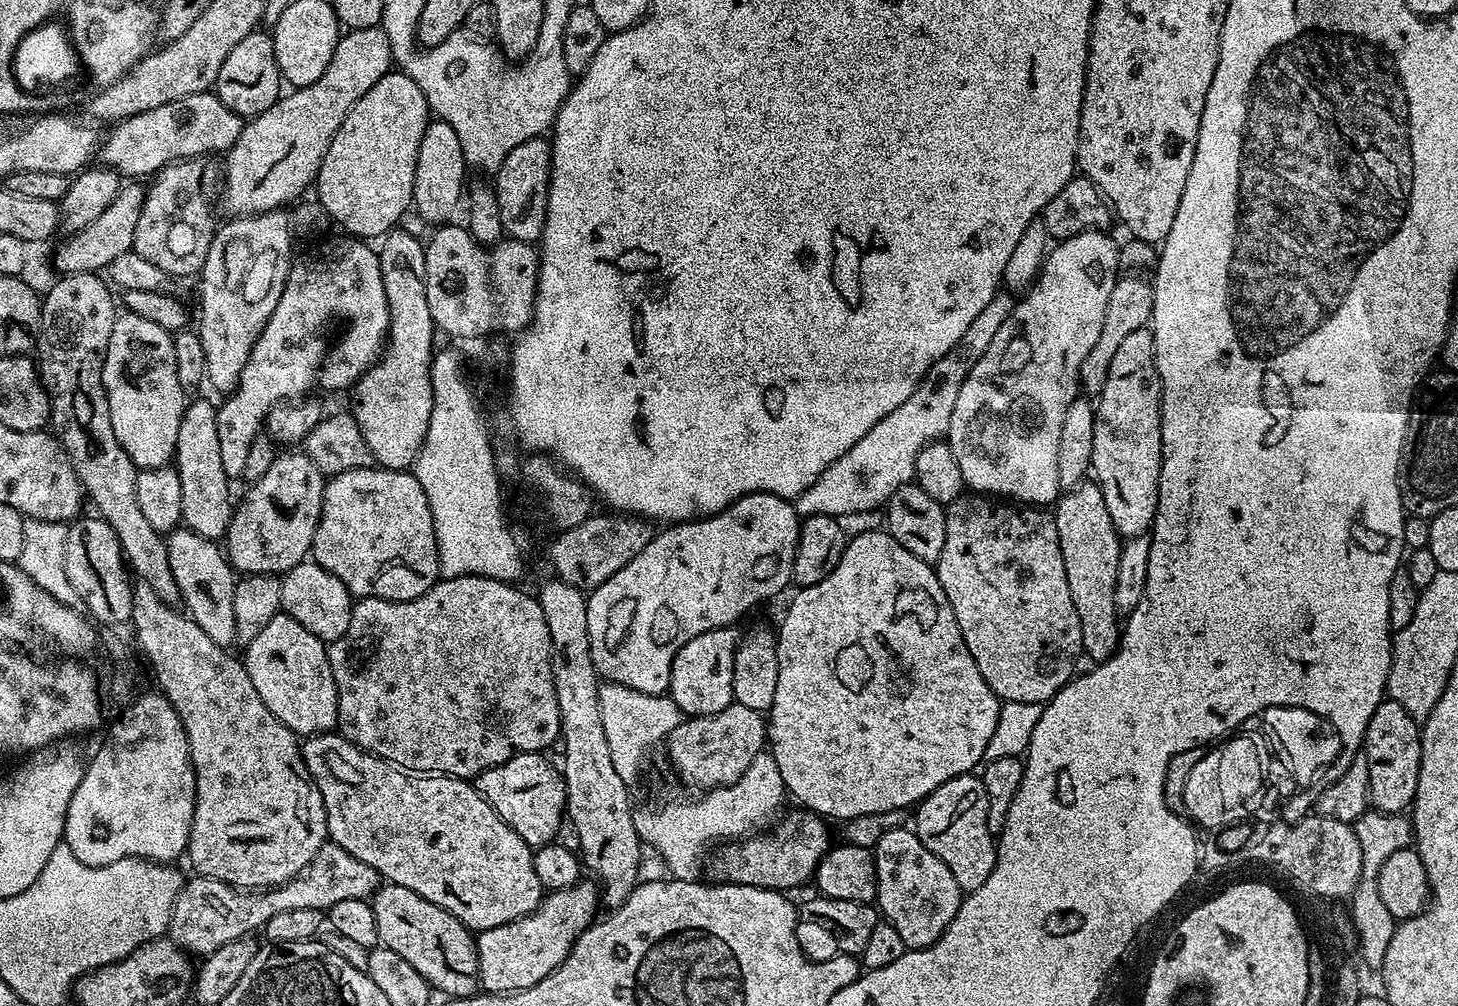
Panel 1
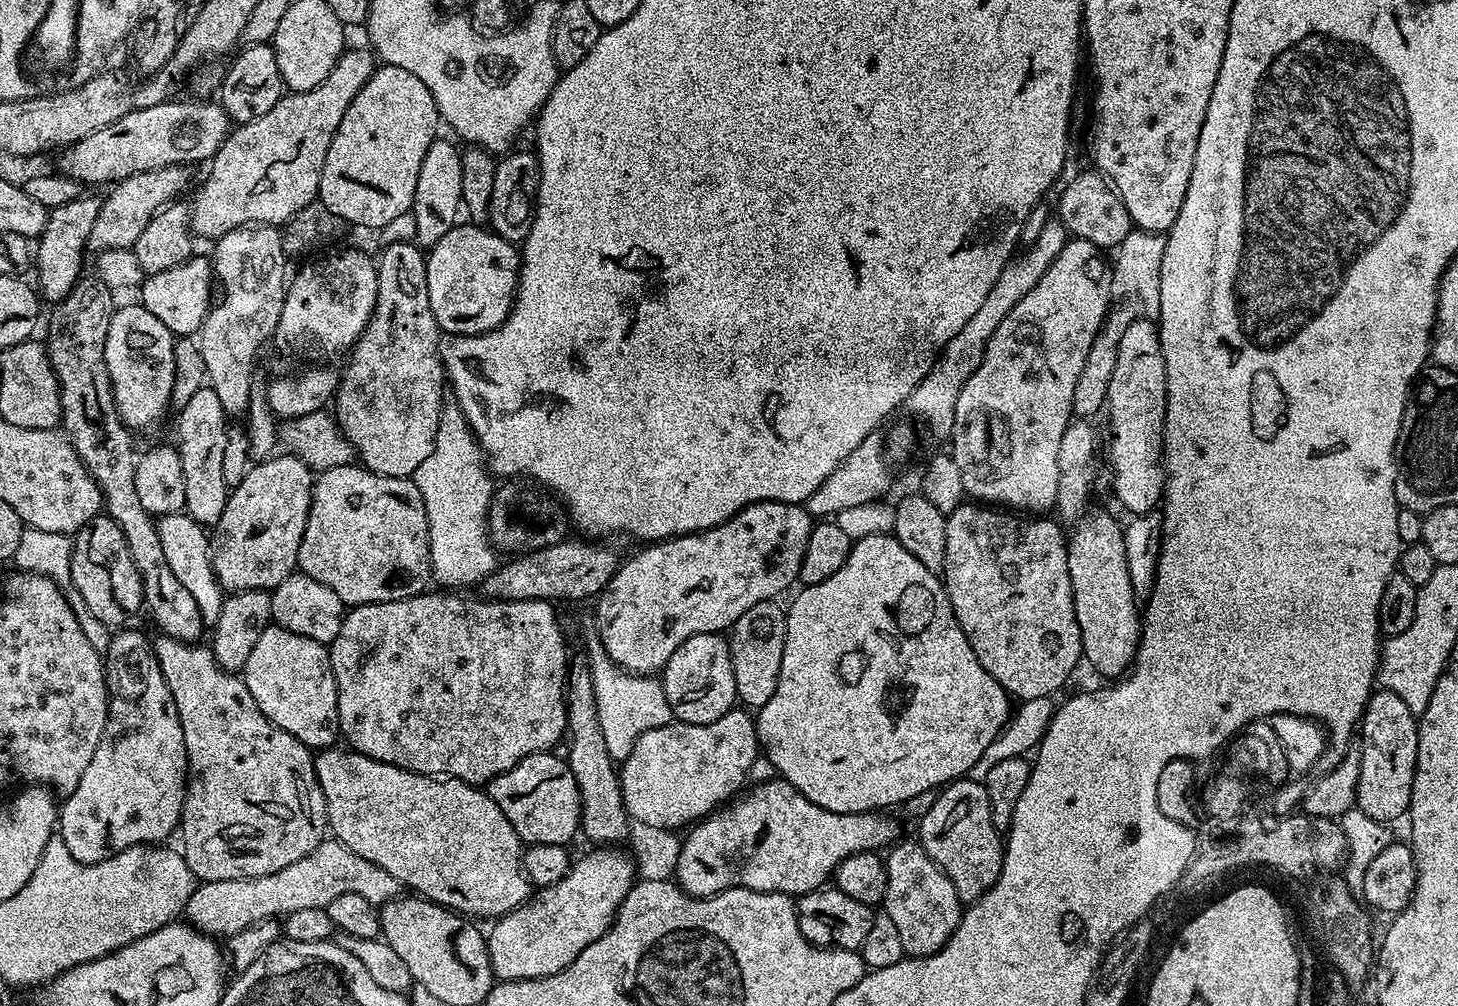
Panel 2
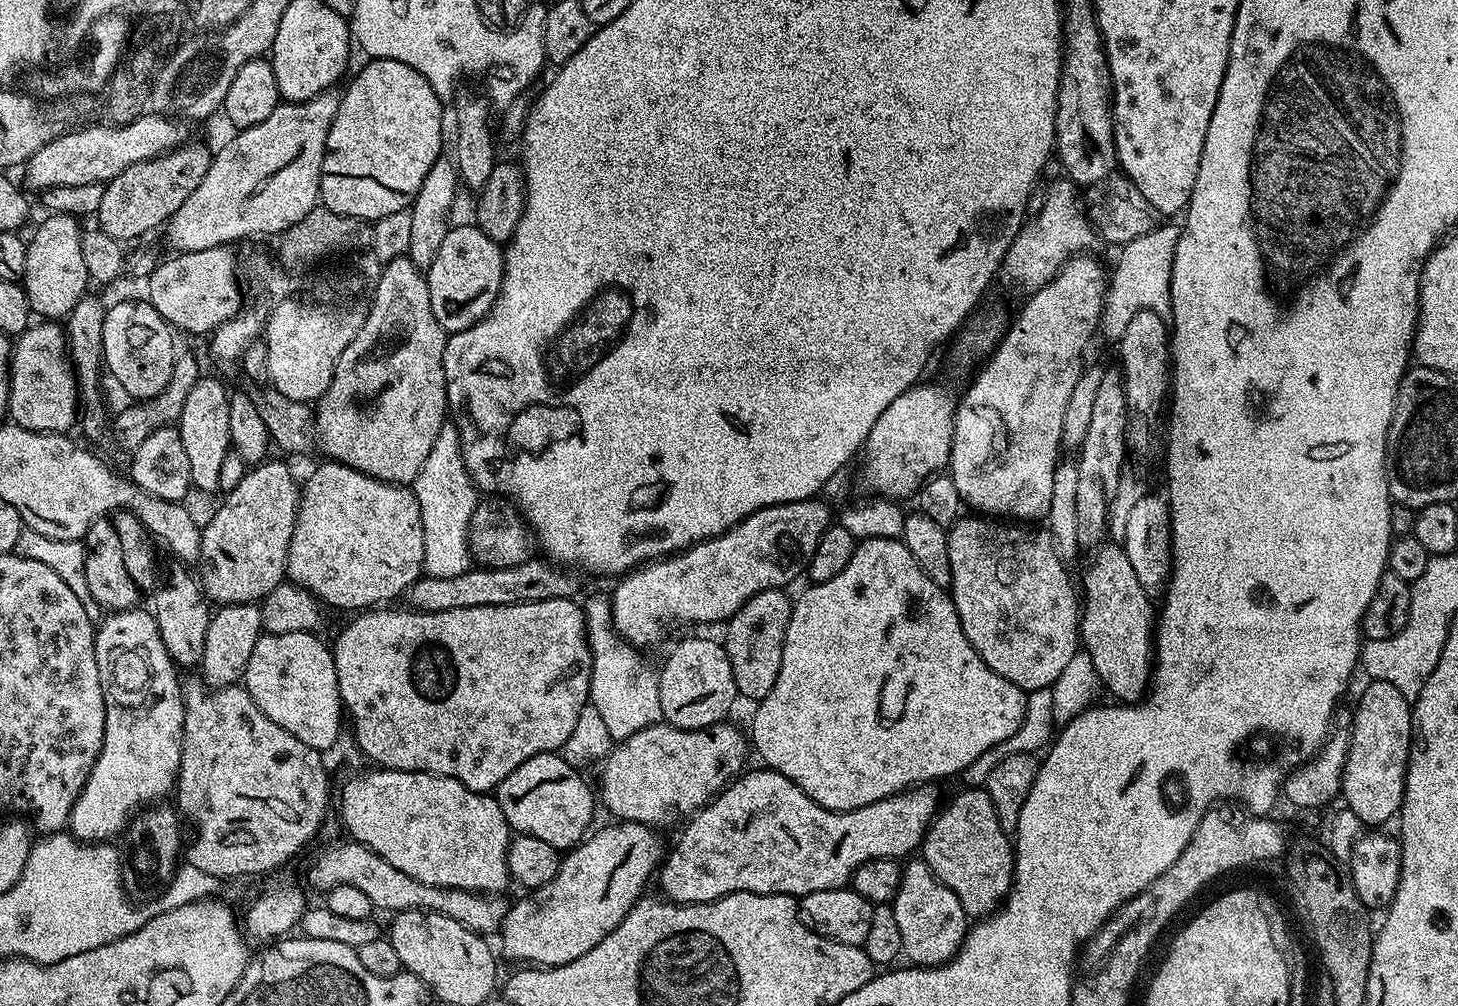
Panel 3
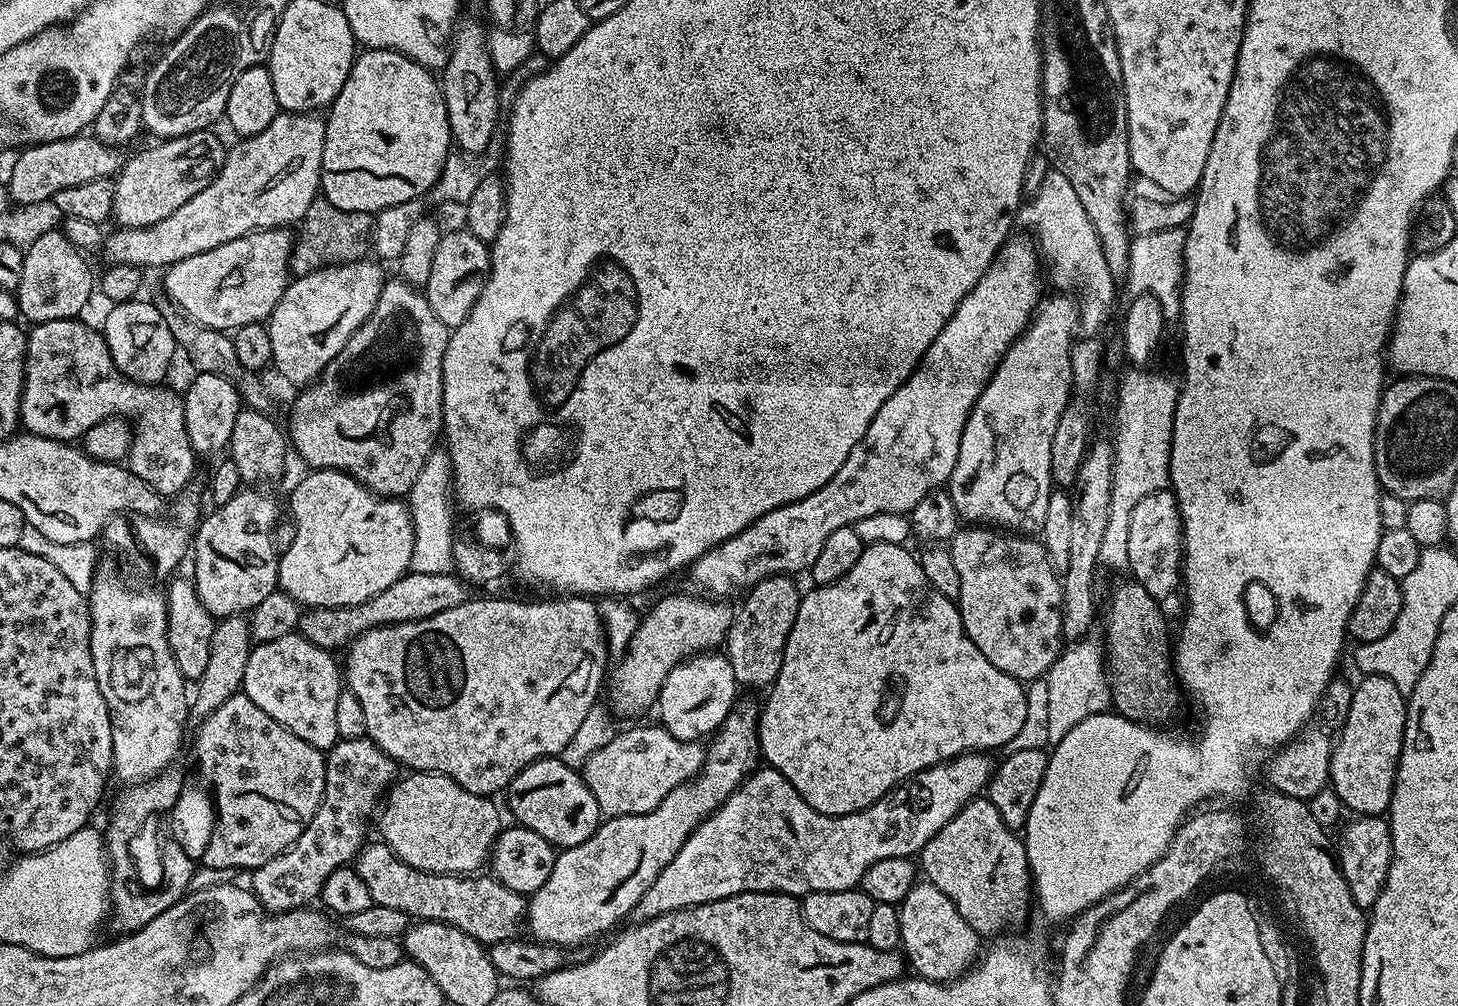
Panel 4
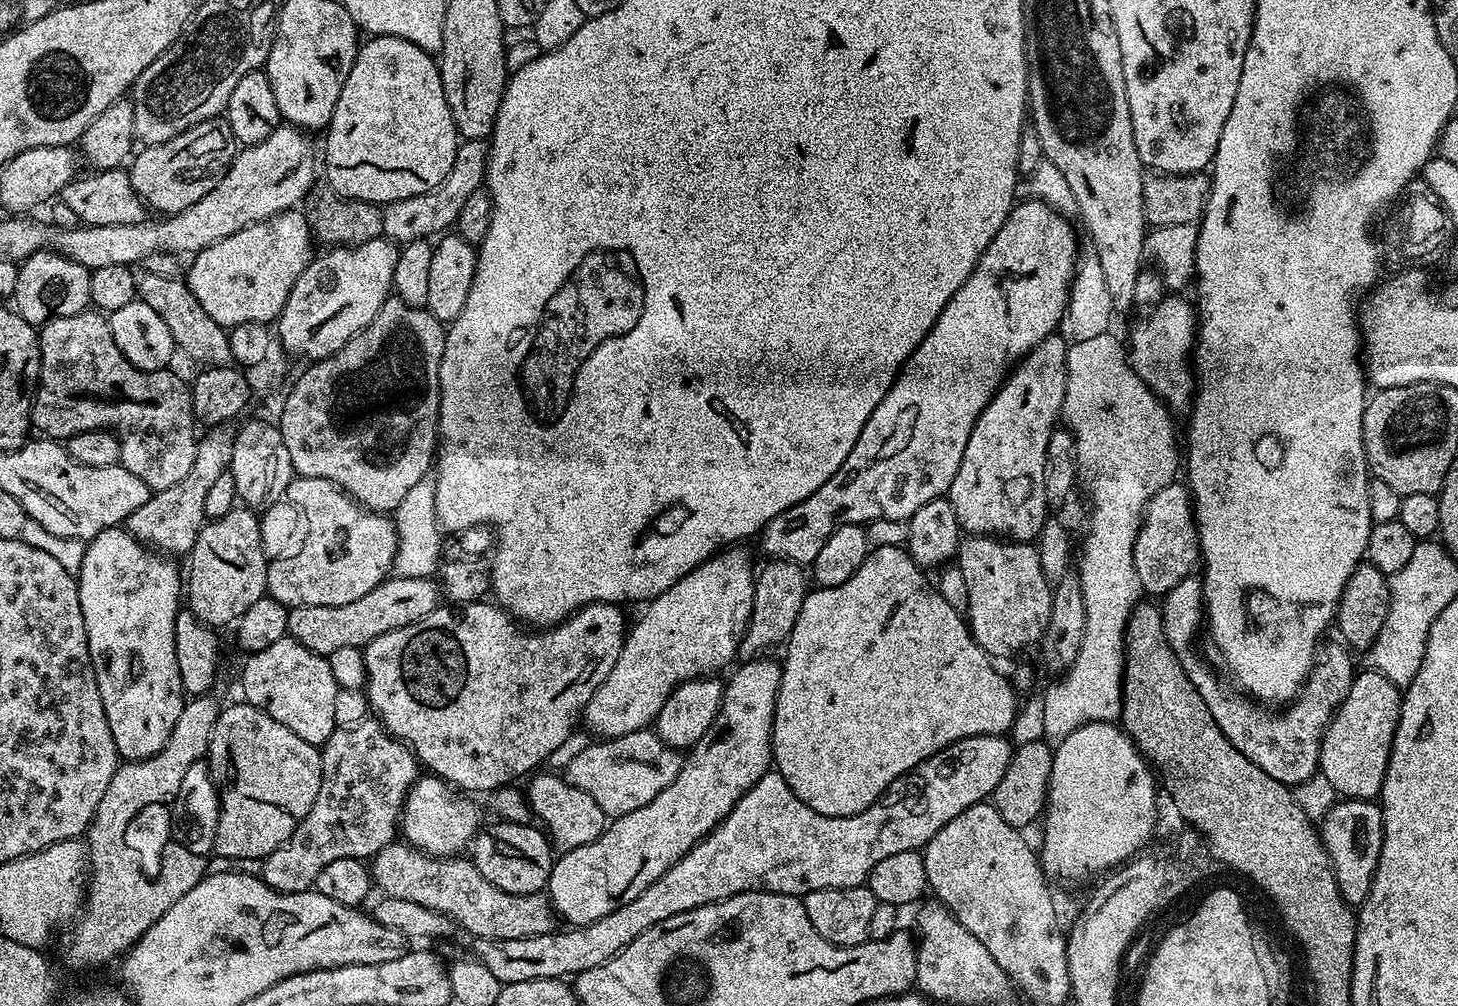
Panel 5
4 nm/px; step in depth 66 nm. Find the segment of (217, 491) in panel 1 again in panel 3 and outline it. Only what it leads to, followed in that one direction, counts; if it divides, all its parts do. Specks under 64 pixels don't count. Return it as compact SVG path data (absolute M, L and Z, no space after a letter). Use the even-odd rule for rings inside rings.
M201 378L190 390L182 414L178 421L182 446L186 449L186 458L190 461L192 483L204 492L216 492L220 487L218 474L222 470L222 458L230 451L230 392L224 389L220 380Z

